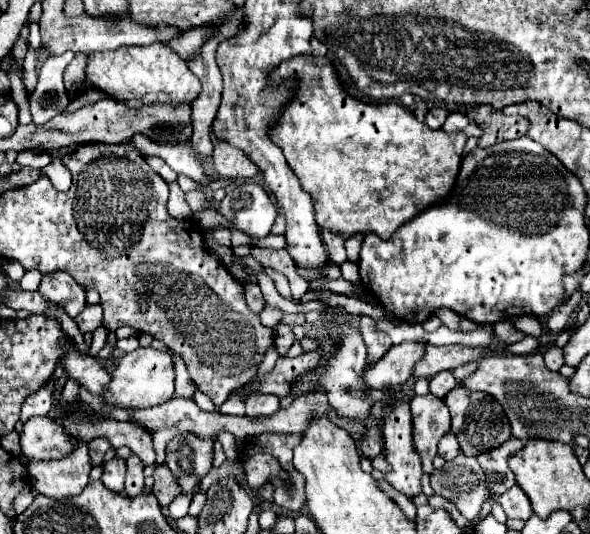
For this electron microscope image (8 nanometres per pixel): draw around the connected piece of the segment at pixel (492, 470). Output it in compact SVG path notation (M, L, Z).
M510 436L508 442L504 442L502 446L498 446L496 450L488 450L488 454L480 454L478 456L478 464L482 466L484 474L486 474L486 484L488 484L488 490L494 494L494 496L500 496L504 494L506 490L510 490L516 480L514 480L514 474L512 470L508 468L508 456L518 452L524 444Z

